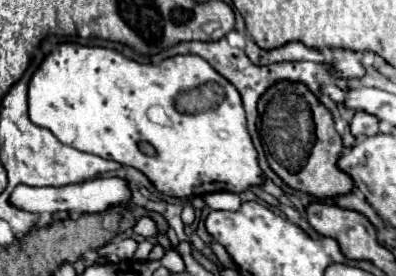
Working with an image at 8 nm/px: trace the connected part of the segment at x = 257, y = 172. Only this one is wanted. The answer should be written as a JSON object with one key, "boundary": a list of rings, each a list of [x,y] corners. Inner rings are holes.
{"boundary":[[[59,44],[37,68],[29,82],[29,116],[31,122],[51,130],[63,144],[73,146],[81,152],[89,152],[107,160],[115,160],[125,166],[133,166],[149,176],[155,188],[167,196],[187,198],[187,196],[201,196],[209,192],[245,192],[249,186],[263,182],[263,172],[257,164],[257,152],[253,148],[251,136],[247,130],[246,113],[239,92],[231,82],[227,82],[219,72],[215,72],[207,60],[187,54],[187,56],[173,56],[163,60],[161,64],[139,64],[135,60],[125,58],[117,50],[99,48],[99,46],[81,46],[81,44]],[[215,82],[225,88],[225,100],[221,106],[197,112],[197,114],[183,114],[177,112],[175,102],[177,98],[201,84]],[[157,106],[163,108],[167,114],[167,122],[159,124],[153,122],[147,114]],[[137,142],[149,142],[155,148],[155,156],[145,156],[139,152]]]}

